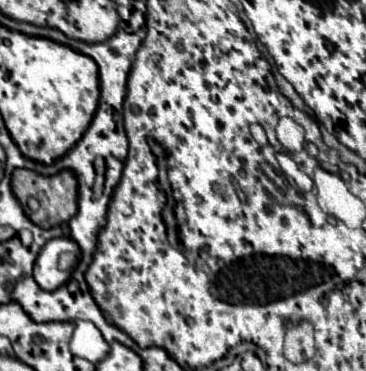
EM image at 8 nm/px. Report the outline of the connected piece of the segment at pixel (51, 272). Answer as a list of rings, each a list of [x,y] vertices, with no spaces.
[[[51,239],[43,245],[41,253],[35,259],[35,267],[33,267],[33,277],[37,281],[37,285],[45,291],[55,291],[59,287],[63,287],[69,279],[69,273],[61,271],[57,267],[58,264],[67,265],[67,271],[71,272],[77,264],[77,256],[73,253],[79,253],[79,247],[75,247],[75,243],[71,243],[69,239]]]

